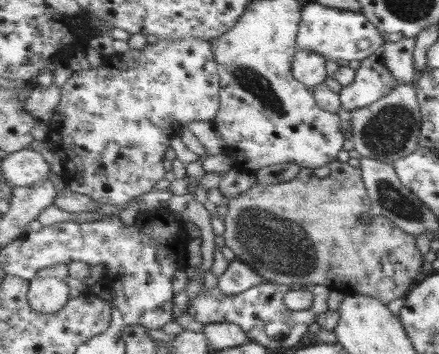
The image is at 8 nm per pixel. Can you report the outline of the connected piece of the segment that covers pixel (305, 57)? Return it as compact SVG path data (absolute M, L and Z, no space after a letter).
M299 49L293 65L295 78L314 91L327 78L327 59L318 52Z

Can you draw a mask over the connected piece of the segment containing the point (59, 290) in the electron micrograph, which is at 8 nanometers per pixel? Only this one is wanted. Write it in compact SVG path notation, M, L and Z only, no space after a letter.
M37 276L30 281L30 303L36 311L55 314L69 302L71 289L60 278Z

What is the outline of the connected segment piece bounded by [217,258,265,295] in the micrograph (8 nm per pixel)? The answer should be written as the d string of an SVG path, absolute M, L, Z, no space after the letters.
M240 258L230 261L228 269L218 277L218 287L225 294L239 294L259 286L264 278Z

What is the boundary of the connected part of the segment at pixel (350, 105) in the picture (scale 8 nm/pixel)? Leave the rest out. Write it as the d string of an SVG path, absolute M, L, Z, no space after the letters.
M373 54L365 58L356 70L353 84L342 87L339 93L343 109L350 112L378 102L398 86L393 79L382 55Z

